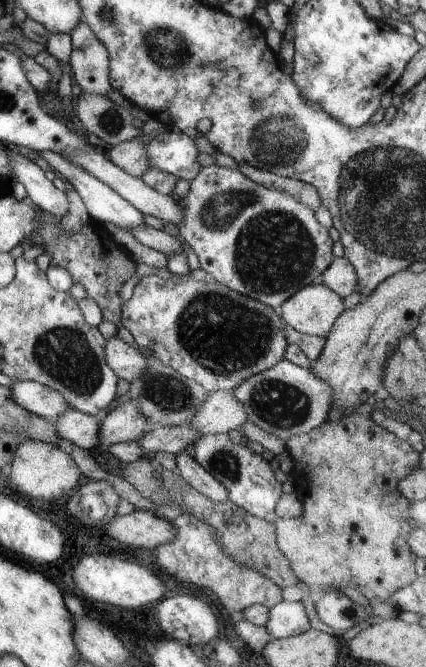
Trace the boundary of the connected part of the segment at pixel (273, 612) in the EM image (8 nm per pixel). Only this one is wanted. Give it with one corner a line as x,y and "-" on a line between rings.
284,600
269,609
269,619
265,626
274,639
296,636
311,628
310,620
308,619
308,615
306,615
306,609
304,609
302,601
290,602

